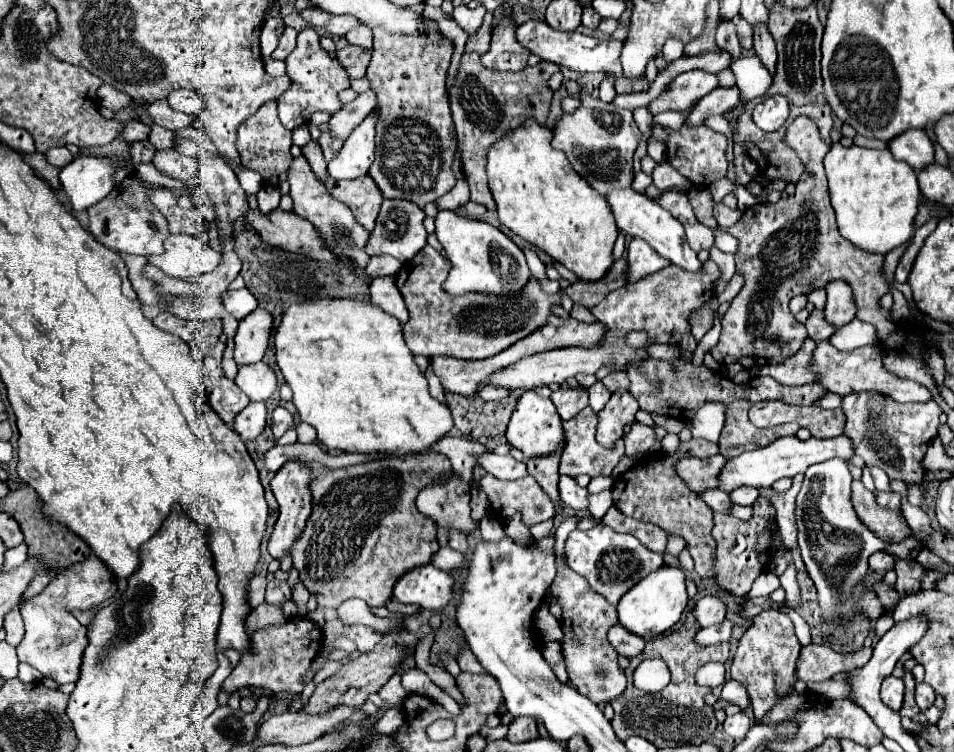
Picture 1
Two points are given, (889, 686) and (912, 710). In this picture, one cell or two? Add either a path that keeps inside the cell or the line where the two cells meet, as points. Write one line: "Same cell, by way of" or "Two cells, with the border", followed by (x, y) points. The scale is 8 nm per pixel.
Two cells, with the border (899, 713), (900, 708), (903, 704), (905, 694), (905, 684), (903, 679)

